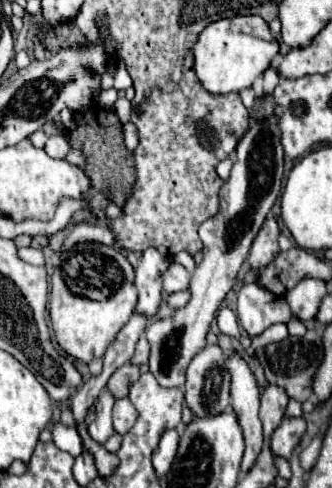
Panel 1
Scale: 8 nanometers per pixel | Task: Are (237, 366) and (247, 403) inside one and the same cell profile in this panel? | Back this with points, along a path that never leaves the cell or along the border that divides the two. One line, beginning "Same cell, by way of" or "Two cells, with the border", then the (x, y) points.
Same cell, by way of (242, 386)

